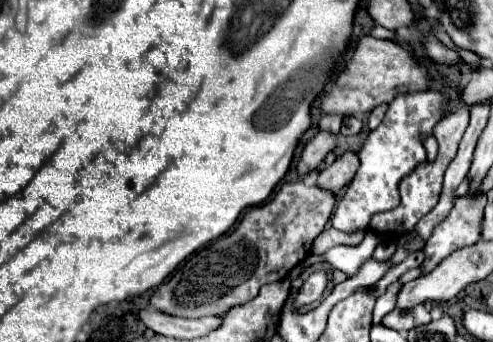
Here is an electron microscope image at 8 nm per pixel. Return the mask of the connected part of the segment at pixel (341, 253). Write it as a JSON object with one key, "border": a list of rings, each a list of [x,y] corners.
{"border":[[[369,231],[359,245],[337,245],[321,257],[317,257],[317,255],[311,255],[311,257],[315,261],[319,261],[319,259],[327,261],[333,269],[339,269],[347,277],[351,277],[359,271],[359,267],[367,261],[367,257],[373,257],[373,251],[379,243],[381,243],[381,237],[375,231]]]}

